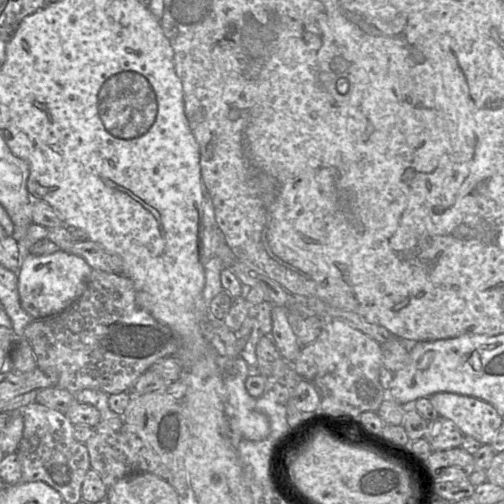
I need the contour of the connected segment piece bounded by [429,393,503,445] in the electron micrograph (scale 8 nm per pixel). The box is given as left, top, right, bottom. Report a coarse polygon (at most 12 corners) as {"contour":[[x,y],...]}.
{"contour":[[454,393],[429,400],[439,416],[482,445],[503,417],[491,404]]}

